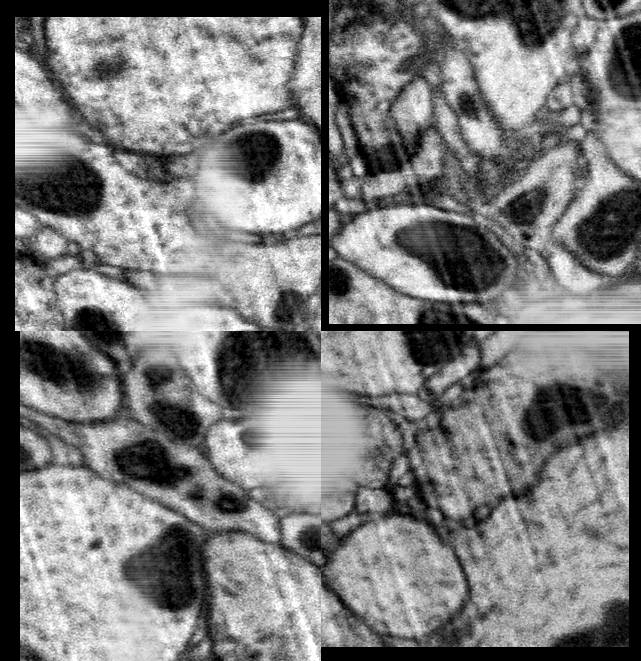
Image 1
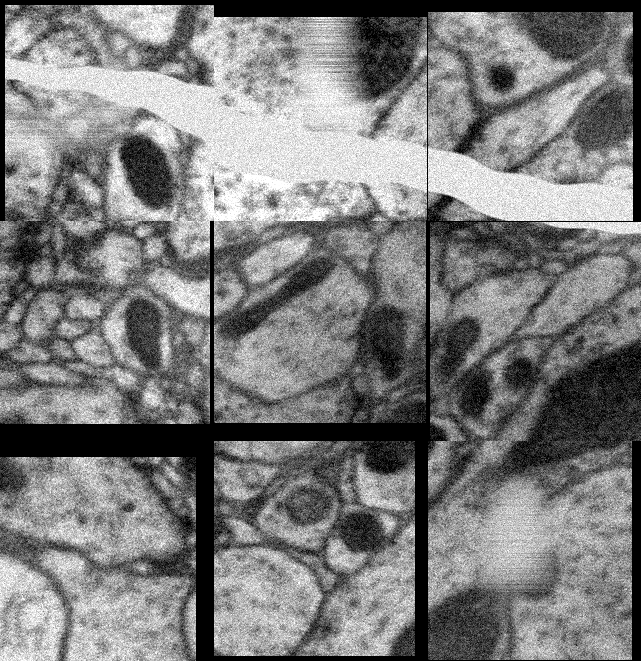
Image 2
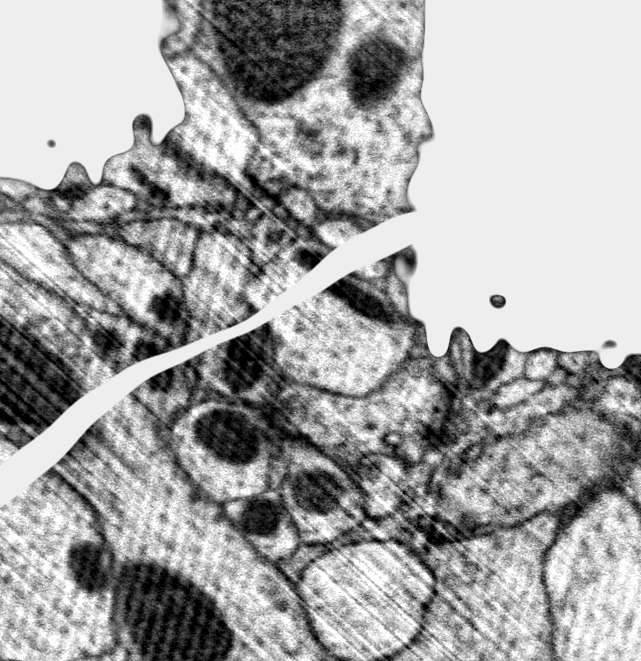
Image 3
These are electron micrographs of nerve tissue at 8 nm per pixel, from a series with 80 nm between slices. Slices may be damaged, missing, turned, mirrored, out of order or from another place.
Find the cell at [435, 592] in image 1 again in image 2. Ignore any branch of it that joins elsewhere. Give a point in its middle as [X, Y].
[252, 602]

